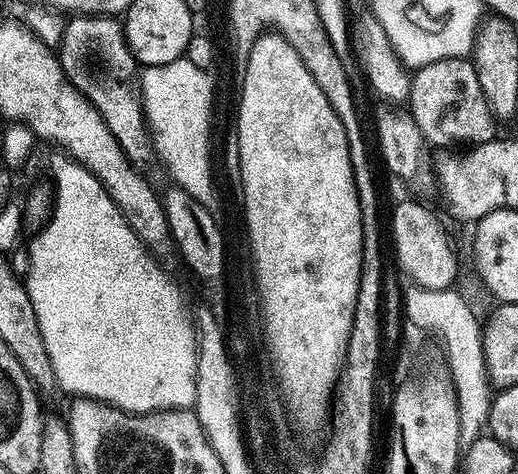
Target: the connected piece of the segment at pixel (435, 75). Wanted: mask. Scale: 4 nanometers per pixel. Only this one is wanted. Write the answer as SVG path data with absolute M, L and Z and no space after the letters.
M467 58L443 59L419 68L411 76L406 103L425 140L440 143L436 145L475 145L497 138L497 120Z

